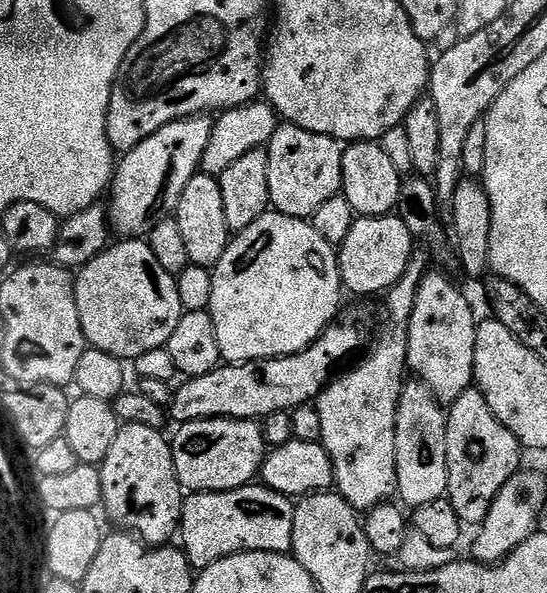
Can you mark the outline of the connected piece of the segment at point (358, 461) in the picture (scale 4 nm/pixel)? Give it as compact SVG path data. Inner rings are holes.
M412 251L405 274L386 293L383 325L371 353L352 372L336 375L319 393L317 407L321 414L321 443L331 456L335 471L335 488L357 510L370 510L388 503L396 495L397 406L408 375L409 322L415 295L423 277L428 275L426 251Z

